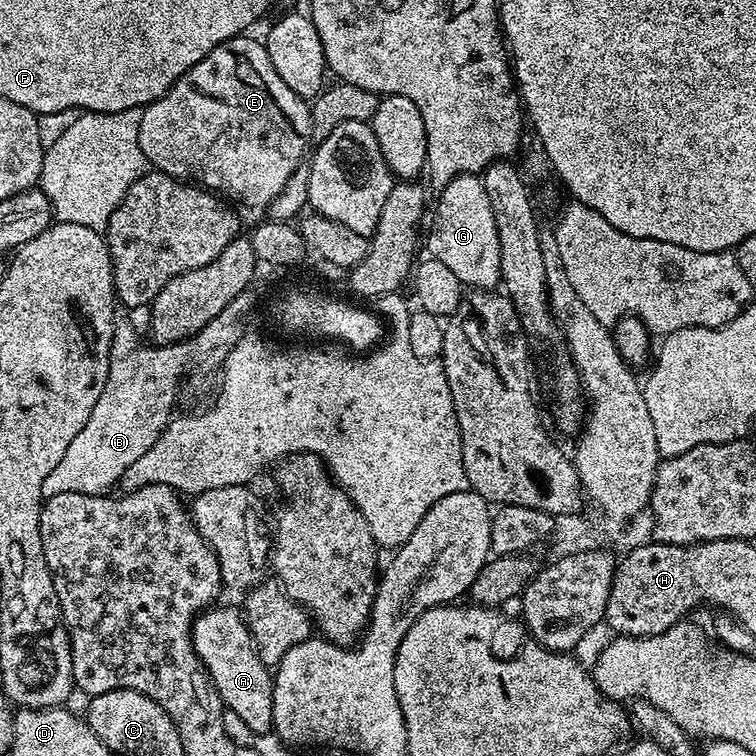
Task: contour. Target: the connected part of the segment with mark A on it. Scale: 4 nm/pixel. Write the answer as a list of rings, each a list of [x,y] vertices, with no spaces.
[[[213,606],[200,613],[192,624],[192,645],[208,672],[208,678],[218,690],[225,708],[246,721],[246,726],[264,738],[272,732],[274,718],[273,673],[256,653],[252,631],[244,621],[243,611],[236,608]]]

